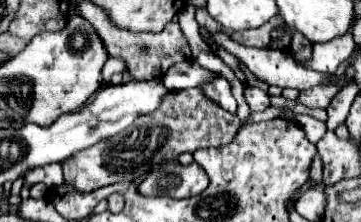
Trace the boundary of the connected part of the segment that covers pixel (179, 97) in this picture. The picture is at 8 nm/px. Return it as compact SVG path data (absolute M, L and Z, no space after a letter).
M202 89L170 91L154 113L138 117L128 129L114 135L112 139L100 141L82 153L76 153L70 157L70 161L62 161L64 185L70 185L80 193L90 193L120 181L134 183L152 165L178 159L180 153L194 153L200 147L228 145L236 137L238 129L240 119L228 111L222 111L222 107L214 105L214 101L206 99Z

